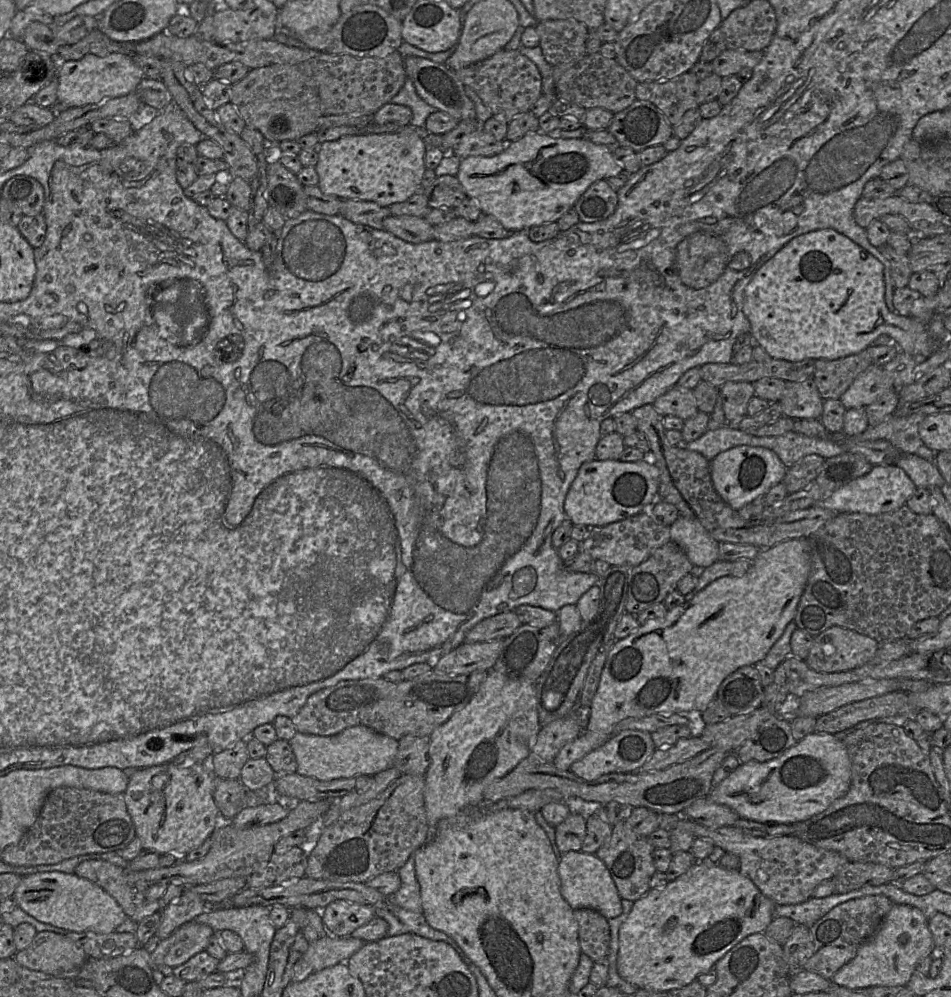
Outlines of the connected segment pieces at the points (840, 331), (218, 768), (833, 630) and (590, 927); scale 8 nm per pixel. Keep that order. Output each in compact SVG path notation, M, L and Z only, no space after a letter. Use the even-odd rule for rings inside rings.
M831 228L813 230L795 236L769 258L754 273L744 289L743 311L750 323L750 332L755 338L755 345L760 345L771 357L776 359L787 361L801 361L804 359L836 360L867 349L877 337L883 334L894 339L901 352L905 352L916 358L927 358L935 351L934 343L925 325L911 317L891 313L887 308L882 263L851 239Z
M247 739L238 740L230 747L213 753L210 768L216 777L239 779L242 767L250 758L246 741Z
M832 626L814 638L805 662L816 672L848 671L870 662L879 646L867 635Z
M593 909L574 910L578 923L578 940L581 952L593 962L606 959L609 951L610 928L608 919Z

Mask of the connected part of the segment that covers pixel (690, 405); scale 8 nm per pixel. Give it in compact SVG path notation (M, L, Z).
M676 385L656 398L652 405L662 416L675 416L684 421L699 411L693 390Z

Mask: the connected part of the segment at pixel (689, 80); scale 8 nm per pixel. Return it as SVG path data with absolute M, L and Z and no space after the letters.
M688 71L669 80L639 82L635 95L655 105L673 127L688 110L699 107L698 86L699 80Z

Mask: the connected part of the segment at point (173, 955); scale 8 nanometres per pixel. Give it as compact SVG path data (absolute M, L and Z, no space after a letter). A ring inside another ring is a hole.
M189 921L157 944L150 952L151 961L155 966L175 968L182 965L197 953L205 951L215 933L207 924Z

